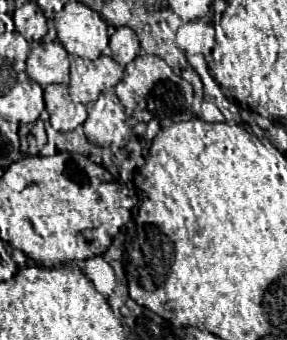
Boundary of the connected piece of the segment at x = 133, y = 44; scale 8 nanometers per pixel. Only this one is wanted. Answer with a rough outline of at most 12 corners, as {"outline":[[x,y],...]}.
{"outline":[[117,27],[109,39],[111,57],[125,67],[139,53],[129,27]]}

